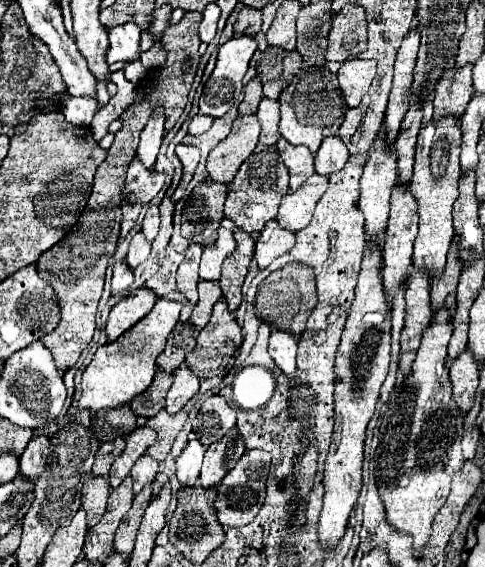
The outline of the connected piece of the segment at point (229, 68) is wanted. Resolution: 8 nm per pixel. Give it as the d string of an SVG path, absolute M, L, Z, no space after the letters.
M232 36L228 42L224 42L218 48L218 62L216 68L212 72L212 76L208 78L202 96L200 96L200 112L212 118L220 118L224 116L238 100L240 90L242 90L242 78L248 70L248 62L252 58L252 54L256 52L256 40L252 36Z

